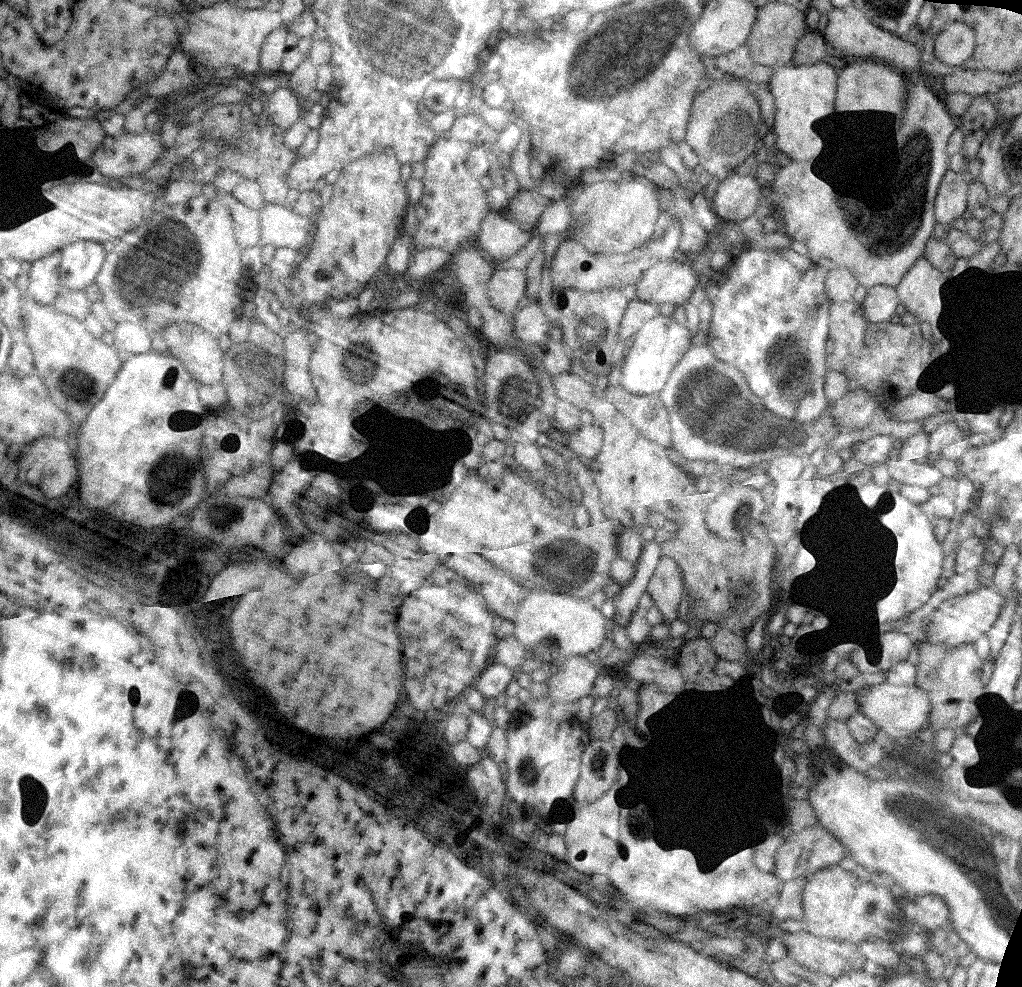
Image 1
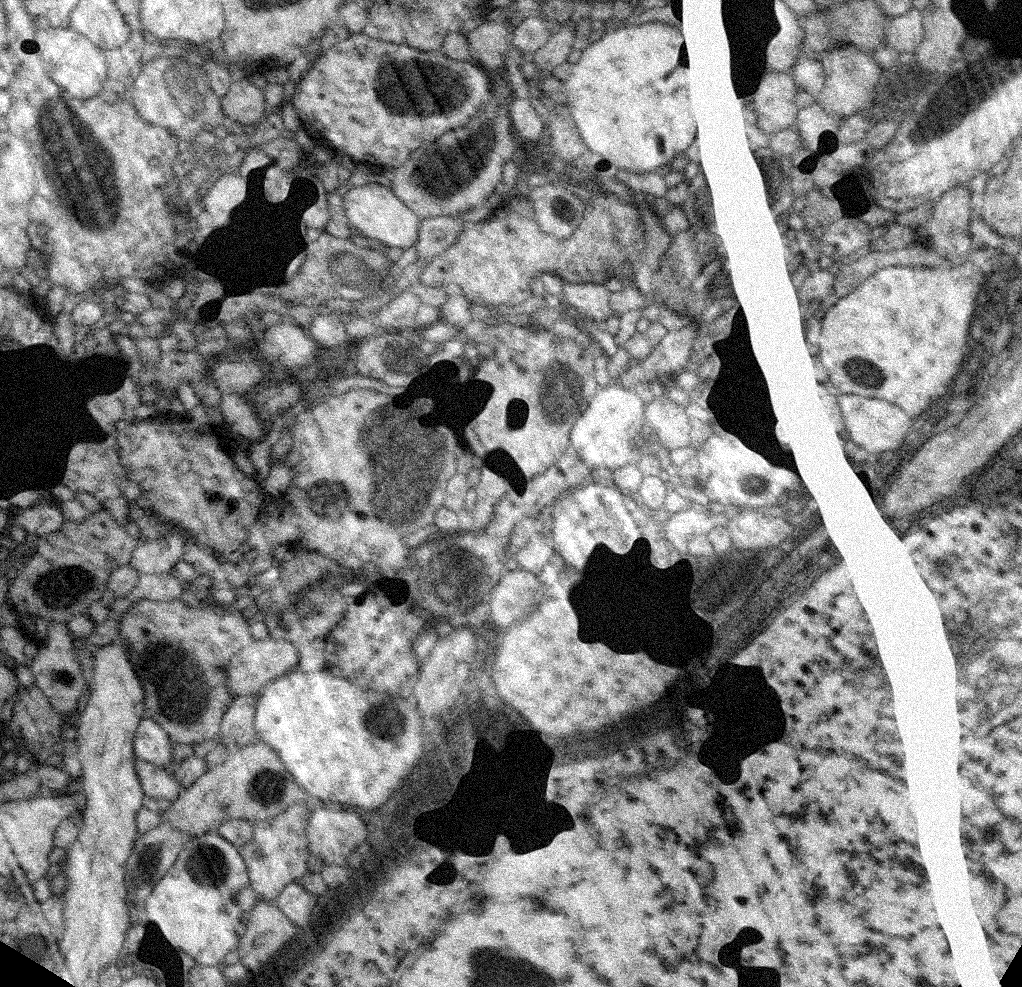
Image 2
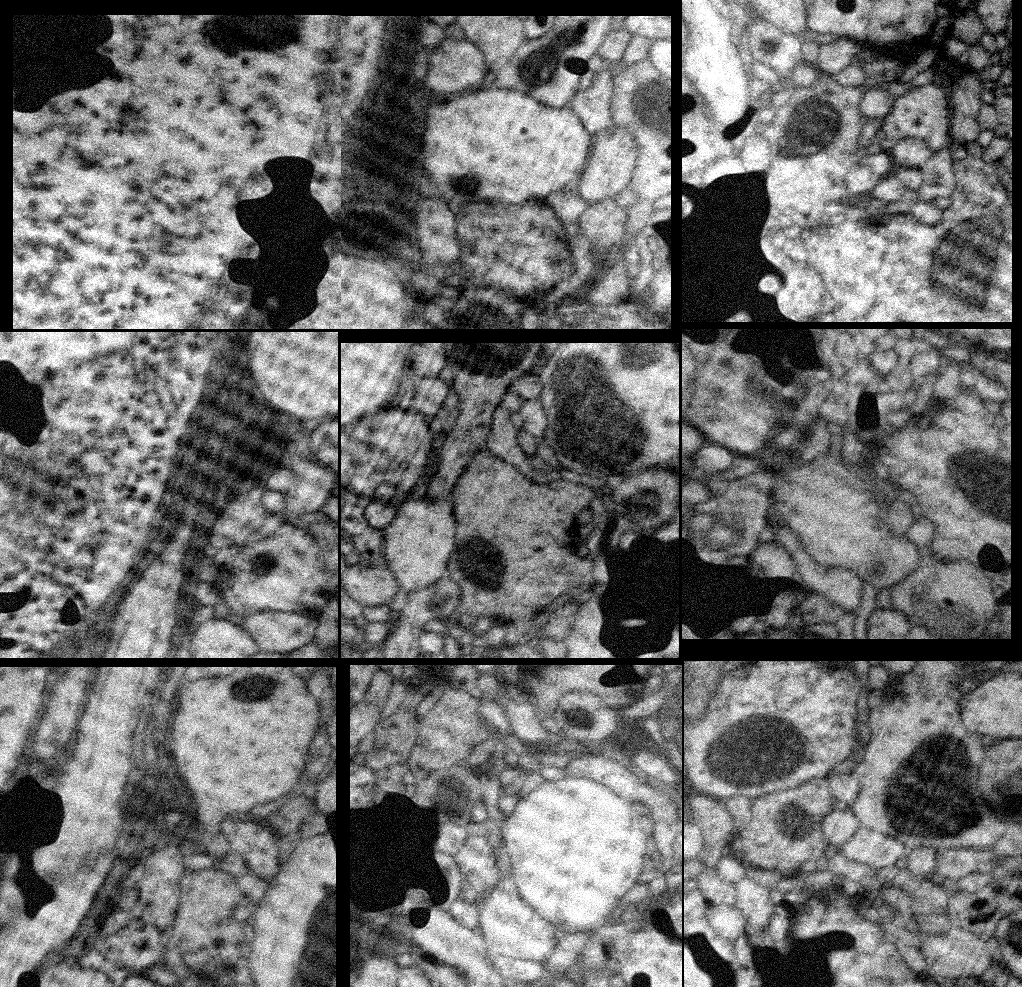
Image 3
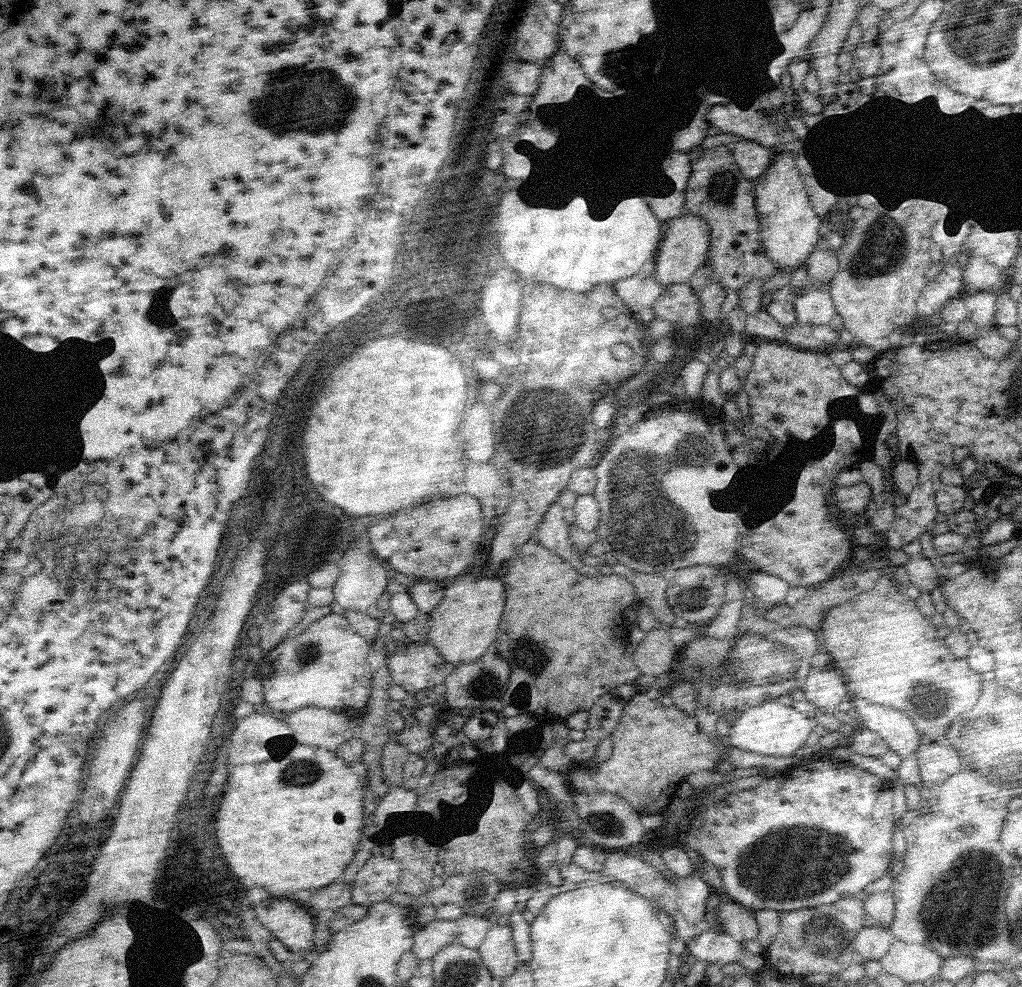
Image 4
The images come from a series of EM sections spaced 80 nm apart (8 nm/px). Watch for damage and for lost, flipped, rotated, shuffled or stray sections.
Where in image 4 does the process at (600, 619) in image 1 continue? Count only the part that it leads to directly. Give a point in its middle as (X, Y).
(467, 624)

